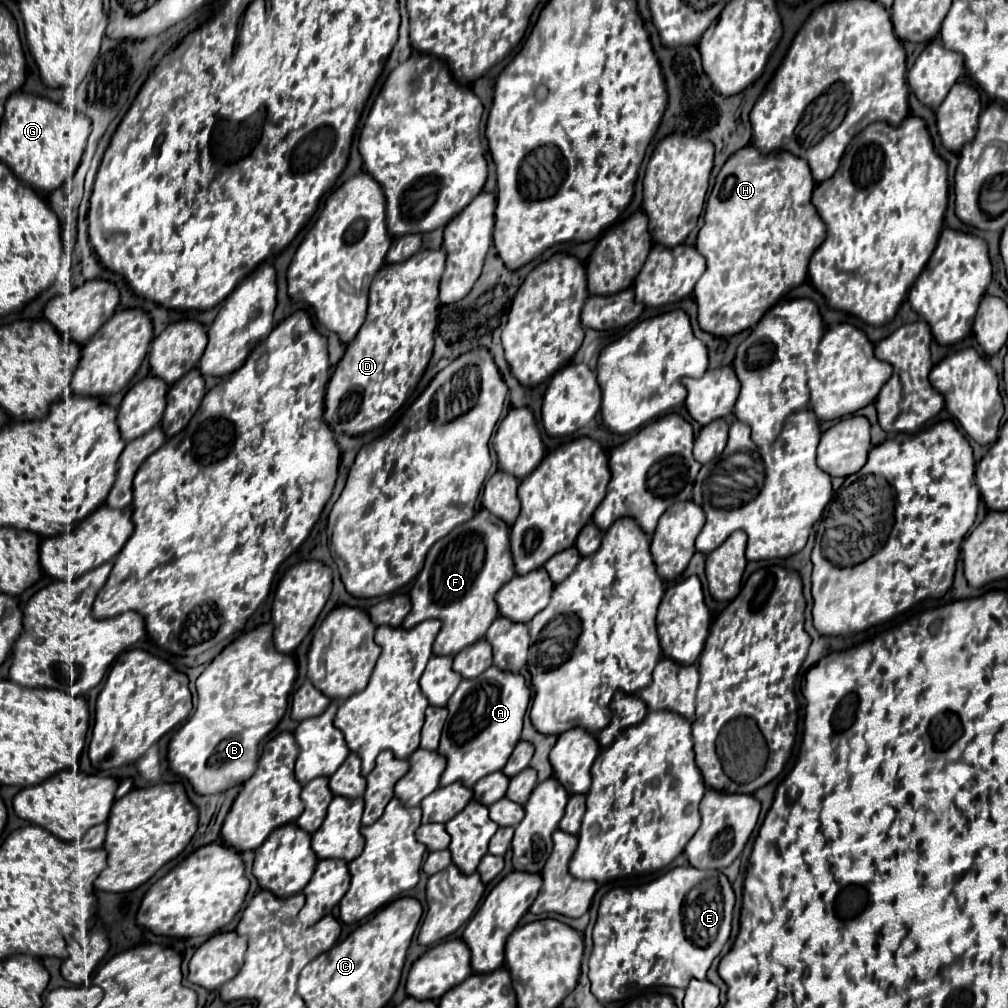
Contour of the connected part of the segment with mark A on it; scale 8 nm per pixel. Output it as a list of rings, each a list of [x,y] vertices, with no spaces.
[[[490,667],[476,679],[462,679],[446,705],[448,719],[438,753],[444,755],[448,763],[442,773],[440,787],[446,787],[454,781],[460,781],[464,787],[472,787],[488,773],[502,771],[512,749],[520,741],[522,719],[528,703],[530,689],[520,673]]]

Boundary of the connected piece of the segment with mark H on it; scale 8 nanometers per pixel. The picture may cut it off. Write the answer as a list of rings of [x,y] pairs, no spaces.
[[[754,145],[736,151],[720,169],[708,199],[704,227],[698,233],[696,249],[706,257],[706,271],[694,287],[700,329],[716,337],[732,337],[754,327],[776,301],[802,285],[808,275],[808,263],[814,251],[826,239],[826,225],[812,205],[814,179],[806,159],[790,151],[772,151],[762,155]]]

